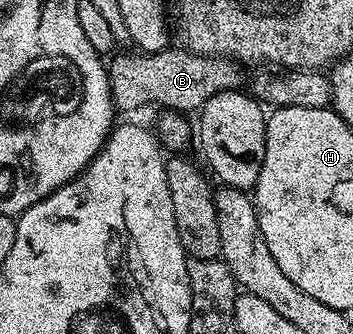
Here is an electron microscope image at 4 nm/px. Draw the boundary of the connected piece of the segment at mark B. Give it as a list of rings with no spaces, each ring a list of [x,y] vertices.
[[[168,47],[158,53],[125,52],[129,51],[118,52],[112,58],[114,61],[110,60],[107,65],[113,108],[120,112],[122,109],[129,113],[132,109],[141,109],[154,101],[157,105],[165,105],[161,107],[166,110],[189,115],[192,109],[193,112],[201,110],[207,99],[215,94],[242,88],[242,66],[231,57],[204,57],[184,47]]]

